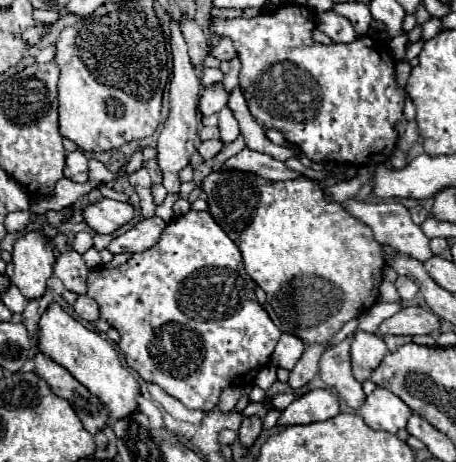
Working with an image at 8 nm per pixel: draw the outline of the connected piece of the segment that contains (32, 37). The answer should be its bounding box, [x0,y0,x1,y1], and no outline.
[23,26,51,46]

